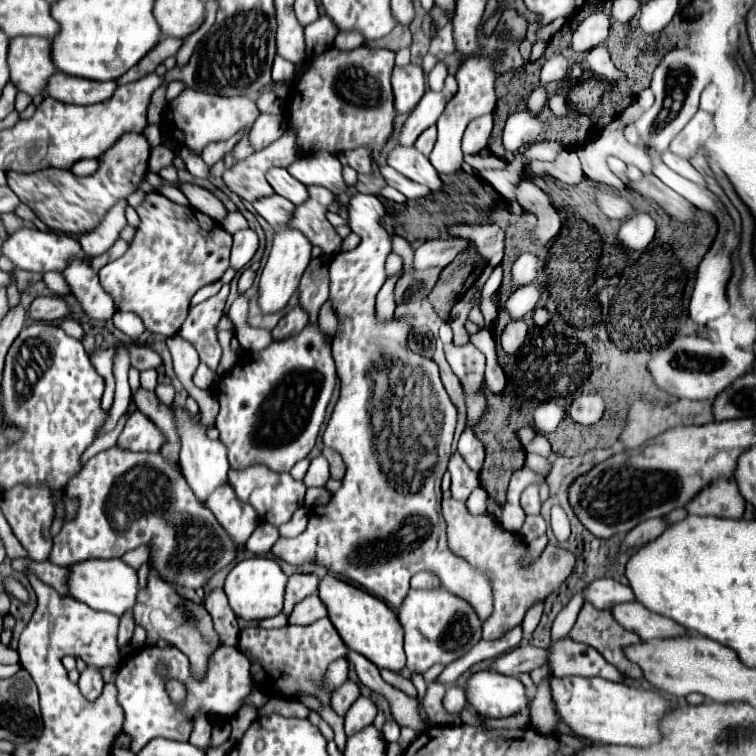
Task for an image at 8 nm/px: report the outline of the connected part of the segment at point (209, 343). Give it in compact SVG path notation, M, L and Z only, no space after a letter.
M222 285L222 289L214 297L206 299L200 305L190 307L186 321L178 331L182 339L194 345L194 349L200 355L200 361L206 363L212 371L216 371L222 357L216 325L224 315L228 289L230 289L228 285Z

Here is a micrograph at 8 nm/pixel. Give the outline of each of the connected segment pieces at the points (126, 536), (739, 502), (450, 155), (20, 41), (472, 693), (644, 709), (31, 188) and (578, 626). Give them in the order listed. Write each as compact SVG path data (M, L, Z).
M118 445L100 451L96 453L96 457L90 457L84 463L80 475L70 479L66 491L72 491L72 495L80 499L80 507L76 519L66 523L54 537L52 555L48 557L50 563L60 563L66 567L70 563L86 559L114 559L122 557L126 551L146 545L150 547L148 567L156 567L156 571L160 571L160 579L168 579L168 583L172 583L176 589L198 589L204 587L220 569L230 565L240 549L236 547L236 543L232 543L232 539L228 539L224 527L216 523L212 511L208 511L206 505L200 507L200 501L188 487L180 465L164 463L164 455L160 455L160 451L134 453Z
M716 479L710 483L692 503L688 503L690 515L712 515L712 517L728 517L740 519L744 513L744 497L740 495L736 481L732 479Z
M496 51L496 53L480 53L480 59L466 59L458 73L456 73L456 81L458 81L458 93L448 101L444 113L438 117L438 141L430 153L430 163L436 167L438 173L456 173L462 169L462 149L460 149L460 141L464 135L466 125L486 113L492 113L496 107L496 95L494 95L494 81L496 81L496 67L500 63L500 59L504 57L504 53Z
M10 37L8 67L10 81L18 91L32 97L44 95L48 77L58 71L50 57L50 39Z
M496 671L472 673L464 687L466 701L484 717L510 717L526 709L528 697L518 677L500 675Z
M550 677L550 693L554 711L578 737L608 745L646 747L660 739L658 721L670 711L668 701L656 691L628 687L600 677Z
M128 133L120 137L116 147L104 151L98 159L98 169L88 177L76 177L72 171L48 167L36 173L6 171L6 183L18 195L18 199L26 203L50 229L68 235L80 235L94 229L120 197L128 197L138 187L138 181L144 181L148 171L148 157L150 145L146 137L140 133Z
M590 603L578 613L578 621L574 623L570 637L574 641L586 643L594 647L608 663L616 665L626 677L642 679L642 669L624 657L624 647L632 643L640 643L640 637L632 631L620 627L610 611L598 611Z

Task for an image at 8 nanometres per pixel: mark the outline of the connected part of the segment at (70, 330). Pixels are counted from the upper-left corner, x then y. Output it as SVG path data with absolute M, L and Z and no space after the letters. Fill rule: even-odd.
M64 321L64 323L60 323L60 327L62 327L70 337L82 341L82 337L84 337L84 329L82 329L82 325L80 325L78 321Z

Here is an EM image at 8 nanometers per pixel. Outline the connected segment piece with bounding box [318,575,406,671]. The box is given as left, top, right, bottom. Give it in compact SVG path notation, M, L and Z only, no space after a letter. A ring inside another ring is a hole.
M326 575L320 581L318 587L318 597L328 609L328 619L336 627L338 635L342 641L348 645L350 651L356 651L370 659L378 669L390 669L390 671L400 671L406 665L406 655L404 655L404 633L398 623L396 613L378 597L346 583L340 581L332 575Z

